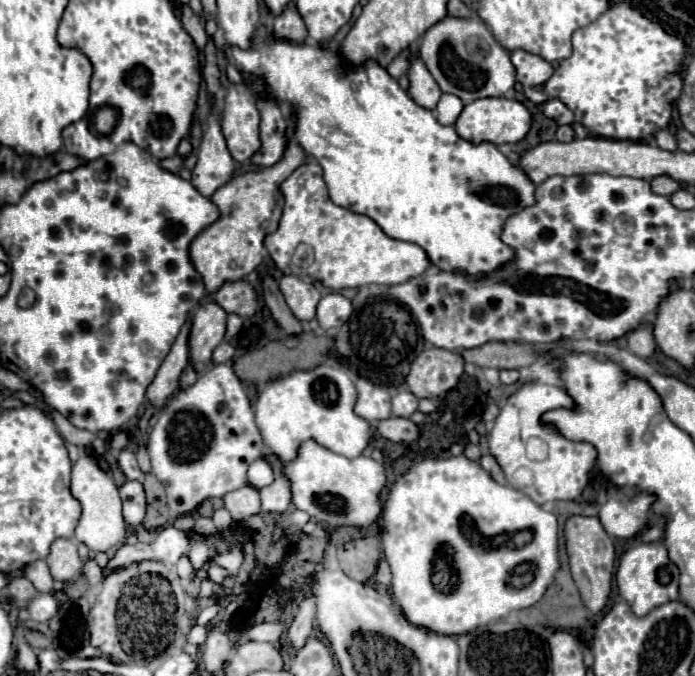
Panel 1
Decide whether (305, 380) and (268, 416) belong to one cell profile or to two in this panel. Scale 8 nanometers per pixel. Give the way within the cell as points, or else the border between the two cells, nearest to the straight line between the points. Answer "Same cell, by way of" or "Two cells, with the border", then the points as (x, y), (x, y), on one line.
Same cell, by way of (269, 418)

